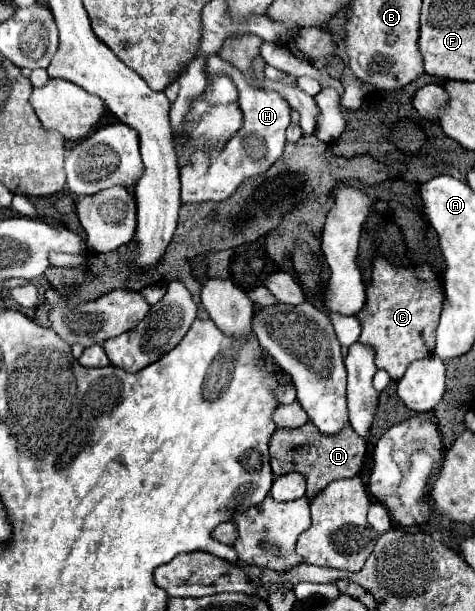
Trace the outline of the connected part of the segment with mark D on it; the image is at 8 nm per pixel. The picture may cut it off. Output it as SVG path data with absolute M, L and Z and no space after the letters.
M306 423L298 429L290 429L290 459L296 463L296 471L302 473L308 481L308 497L314 497L332 481L354 477L364 463L364 455L366 439L352 437L352 427L346 427L344 431L340 431L340 435L324 435L316 431L312 423Z

